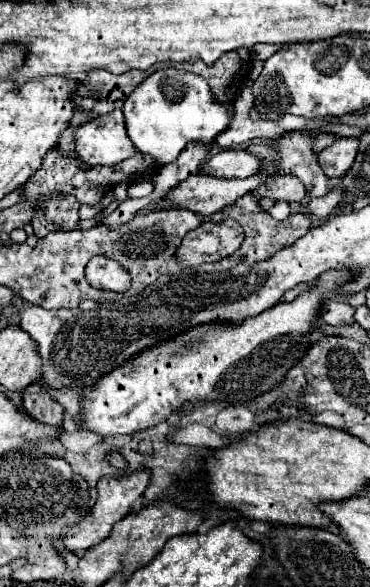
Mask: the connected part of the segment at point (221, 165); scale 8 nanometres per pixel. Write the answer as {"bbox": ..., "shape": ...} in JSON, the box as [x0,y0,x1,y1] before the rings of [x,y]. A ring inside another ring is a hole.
{"bbox":[207,151,263,179],"shape":[[[219,151],[207,161],[207,175],[223,179],[247,179],[261,171],[263,159],[249,151]]]}

